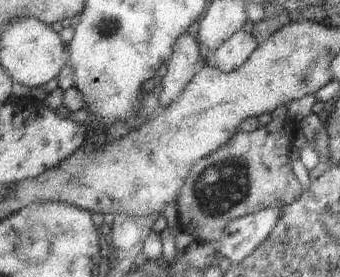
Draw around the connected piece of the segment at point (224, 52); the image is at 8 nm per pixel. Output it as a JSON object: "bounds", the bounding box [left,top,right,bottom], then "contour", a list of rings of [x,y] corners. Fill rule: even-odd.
{"bounds":[212,30,259,73],"contour":[[[241,30],[212,52],[212,62],[219,70],[232,73],[250,59],[259,45],[259,41],[252,33]]]}

